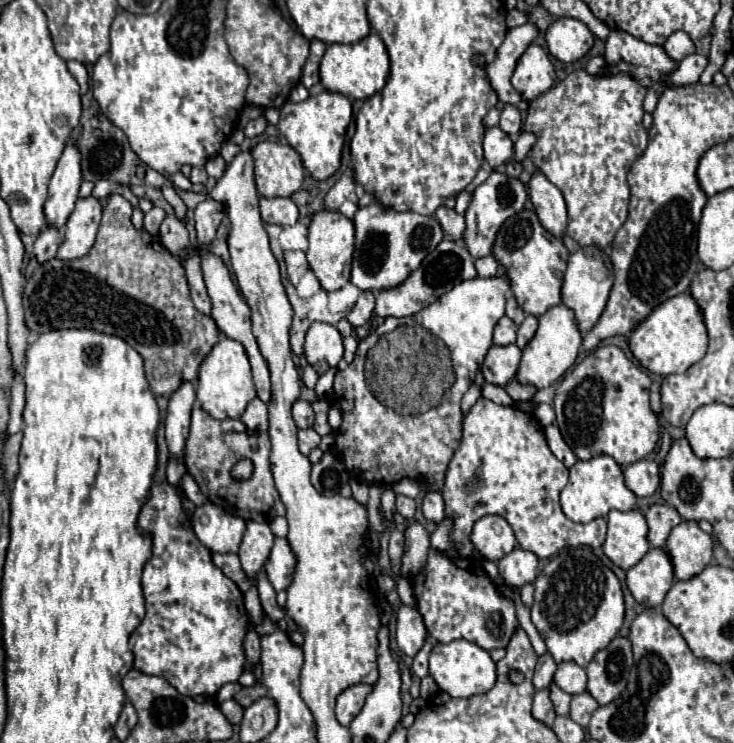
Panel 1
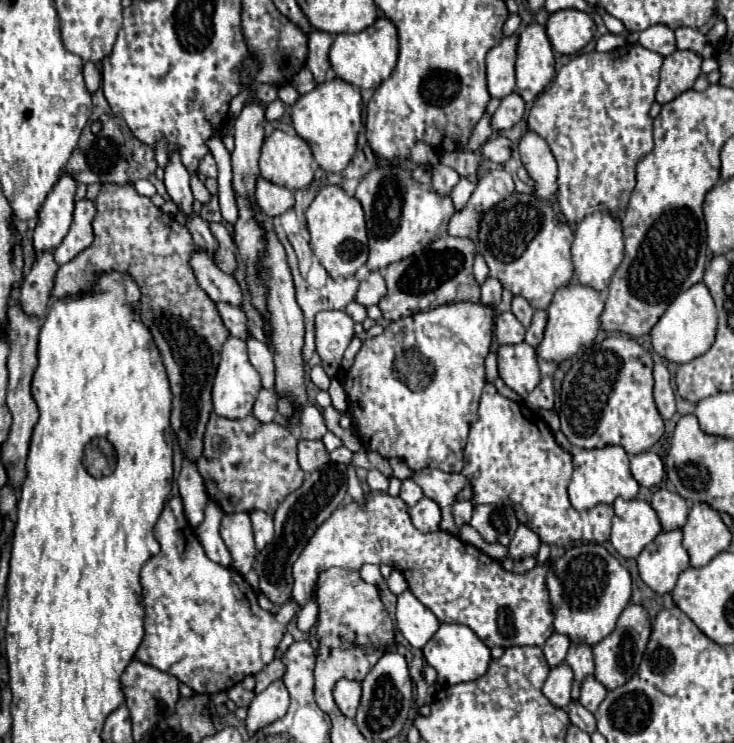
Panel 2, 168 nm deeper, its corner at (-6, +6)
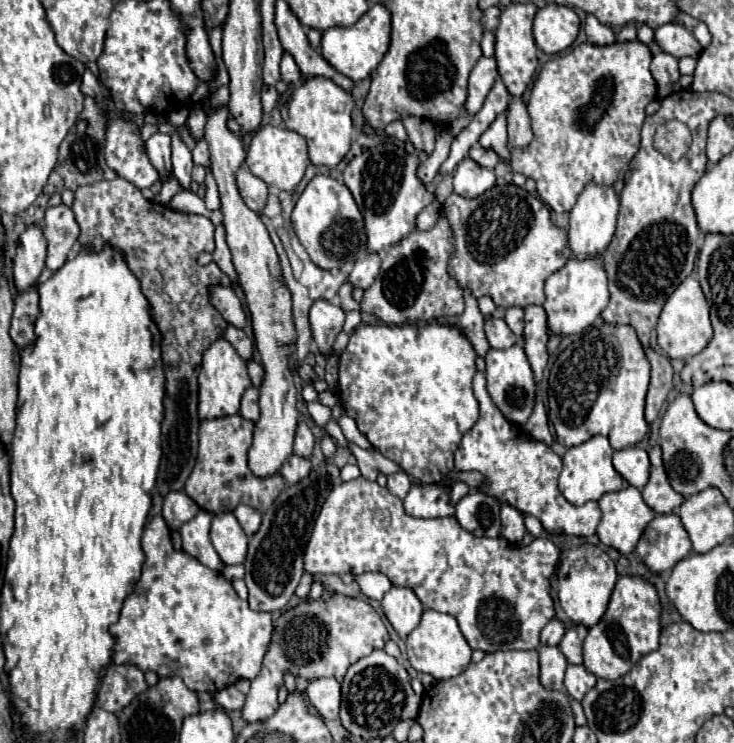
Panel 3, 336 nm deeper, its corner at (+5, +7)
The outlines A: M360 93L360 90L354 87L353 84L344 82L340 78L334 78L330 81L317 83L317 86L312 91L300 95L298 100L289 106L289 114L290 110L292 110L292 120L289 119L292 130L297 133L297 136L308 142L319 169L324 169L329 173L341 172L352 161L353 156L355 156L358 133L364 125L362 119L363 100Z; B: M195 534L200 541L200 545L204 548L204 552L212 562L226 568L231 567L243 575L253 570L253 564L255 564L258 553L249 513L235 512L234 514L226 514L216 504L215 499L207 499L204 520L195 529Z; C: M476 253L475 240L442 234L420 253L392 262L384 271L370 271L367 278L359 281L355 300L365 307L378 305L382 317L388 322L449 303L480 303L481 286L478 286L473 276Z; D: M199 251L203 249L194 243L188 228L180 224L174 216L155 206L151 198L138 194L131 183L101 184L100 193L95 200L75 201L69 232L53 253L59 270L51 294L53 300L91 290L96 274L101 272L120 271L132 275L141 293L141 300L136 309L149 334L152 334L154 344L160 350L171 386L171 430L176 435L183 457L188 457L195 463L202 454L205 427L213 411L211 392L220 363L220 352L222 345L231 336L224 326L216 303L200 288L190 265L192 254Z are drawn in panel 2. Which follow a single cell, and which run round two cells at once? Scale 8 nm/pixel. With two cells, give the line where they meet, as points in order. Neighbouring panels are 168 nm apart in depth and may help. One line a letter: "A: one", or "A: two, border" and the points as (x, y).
A: one
B: two, border (224, 512), (218, 531), (231, 556), (231, 567)
C: two, border (384, 271), (382, 274), (386, 292), (377, 304)
D: two, border (93, 201), (95, 214), (91, 219), (92, 241), (71, 260), (59, 265)

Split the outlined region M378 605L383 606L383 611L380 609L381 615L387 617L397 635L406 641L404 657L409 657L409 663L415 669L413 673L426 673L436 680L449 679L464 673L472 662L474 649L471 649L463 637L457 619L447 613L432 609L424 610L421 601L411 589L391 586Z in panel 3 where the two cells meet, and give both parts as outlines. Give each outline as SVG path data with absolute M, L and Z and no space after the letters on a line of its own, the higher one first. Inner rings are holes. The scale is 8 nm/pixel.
M391 586L378 605L383 606L383 611L380 609L381 615L387 617L397 635L403 640L420 625L424 613L421 601L407 587Z
M432 609L424 610L421 616L421 623L414 631L409 633L406 641L404 657L409 657L411 667L415 669L415 674L427 674L436 680L449 679L464 673L468 665L472 662L472 653L469 643L459 627L457 619Z

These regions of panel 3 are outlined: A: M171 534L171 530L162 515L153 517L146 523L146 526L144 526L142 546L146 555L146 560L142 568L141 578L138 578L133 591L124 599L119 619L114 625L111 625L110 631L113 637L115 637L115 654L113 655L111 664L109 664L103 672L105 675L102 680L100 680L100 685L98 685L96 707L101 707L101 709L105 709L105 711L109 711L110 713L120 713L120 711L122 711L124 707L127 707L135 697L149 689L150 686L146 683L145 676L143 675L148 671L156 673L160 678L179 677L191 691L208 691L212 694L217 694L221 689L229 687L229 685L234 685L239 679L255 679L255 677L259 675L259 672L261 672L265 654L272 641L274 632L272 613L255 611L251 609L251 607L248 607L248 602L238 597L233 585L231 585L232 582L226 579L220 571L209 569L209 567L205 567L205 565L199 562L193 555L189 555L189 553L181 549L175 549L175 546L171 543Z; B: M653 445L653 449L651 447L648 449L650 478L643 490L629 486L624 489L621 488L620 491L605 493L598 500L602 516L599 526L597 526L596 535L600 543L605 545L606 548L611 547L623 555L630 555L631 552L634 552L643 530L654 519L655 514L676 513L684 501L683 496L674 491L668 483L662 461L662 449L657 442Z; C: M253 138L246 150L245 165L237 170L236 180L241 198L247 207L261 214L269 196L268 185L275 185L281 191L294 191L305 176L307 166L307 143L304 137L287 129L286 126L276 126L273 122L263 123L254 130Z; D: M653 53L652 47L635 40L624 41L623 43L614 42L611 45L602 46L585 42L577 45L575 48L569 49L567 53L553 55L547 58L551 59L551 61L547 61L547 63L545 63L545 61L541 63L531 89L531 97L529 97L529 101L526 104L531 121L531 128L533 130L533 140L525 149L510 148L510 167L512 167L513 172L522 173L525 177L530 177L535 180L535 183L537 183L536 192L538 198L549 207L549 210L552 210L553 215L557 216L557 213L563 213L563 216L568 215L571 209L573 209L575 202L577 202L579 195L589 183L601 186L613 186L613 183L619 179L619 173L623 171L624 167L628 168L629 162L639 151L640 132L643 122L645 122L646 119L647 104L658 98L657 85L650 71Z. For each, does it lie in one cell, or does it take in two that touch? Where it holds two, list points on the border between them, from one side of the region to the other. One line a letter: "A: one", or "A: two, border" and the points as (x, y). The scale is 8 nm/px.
A: two, border (111, 662), (117, 664), (132, 663), (143, 673)
B: two, border (640, 490), (642, 500), (656, 513)
C: two, border (244, 165), (255, 175), (267, 185)
D: one

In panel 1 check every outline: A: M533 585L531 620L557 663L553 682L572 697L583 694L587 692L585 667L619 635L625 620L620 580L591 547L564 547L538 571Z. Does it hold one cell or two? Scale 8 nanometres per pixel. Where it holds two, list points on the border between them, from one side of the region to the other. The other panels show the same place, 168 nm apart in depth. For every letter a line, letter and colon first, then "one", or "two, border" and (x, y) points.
A: two, border (557, 663), (560, 661), (574, 661), (584, 668)

